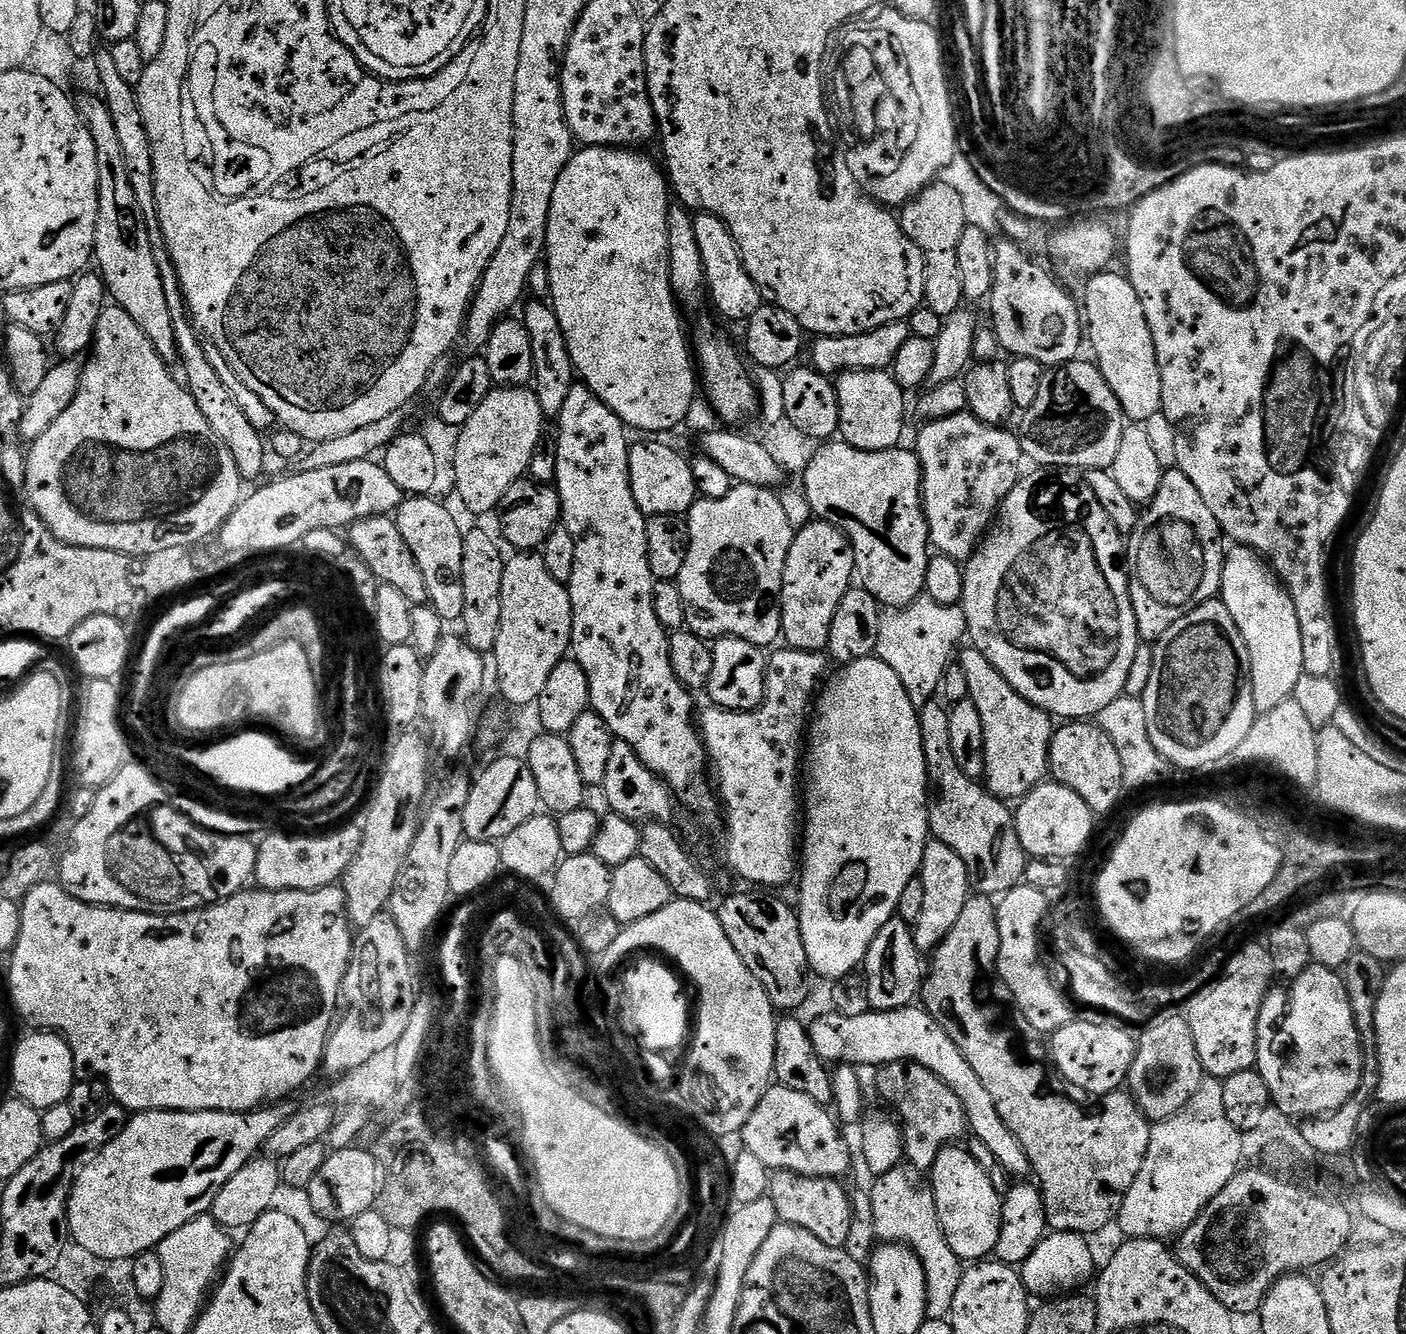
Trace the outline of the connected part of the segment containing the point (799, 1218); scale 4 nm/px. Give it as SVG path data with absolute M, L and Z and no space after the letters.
M776 1172L771 1177L767 1195L772 1197L777 1221L781 1224L798 1226L806 1230L806 1234L814 1234L818 1242L826 1242L826 1246L844 1248L850 1233L852 1220L852 1202L849 1189L844 1189L839 1179L827 1176L803 1176L797 1172Z

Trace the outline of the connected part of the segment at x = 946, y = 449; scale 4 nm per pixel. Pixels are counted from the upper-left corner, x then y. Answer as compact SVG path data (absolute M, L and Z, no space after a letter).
M971 412L929 420L916 436L914 451L924 475L924 517L931 547L941 556L966 562L976 553L1005 498L1020 480L1026 457L1020 437L1004 426L987 424Z

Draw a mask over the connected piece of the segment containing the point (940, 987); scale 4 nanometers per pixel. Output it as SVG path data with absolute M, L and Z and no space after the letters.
M979 894L973 895L966 902L958 923L954 930L935 949L936 961L932 969L927 969L922 980L922 1004L928 1013L933 1016L954 1038L954 1042L962 1050L966 1062L974 1074L986 1086L990 1099L994 1101L994 1107L1002 1122L1018 1142L1022 1142L1022 1150L1026 1150L1026 1158L1032 1163L1032 1176L1041 1192L1044 1193L1044 1209L1048 1219L1048 1228L1052 1232L1076 1232L1091 1234L1102 1230L1108 1223L1115 1221L1122 1208L1123 1199L1127 1191L1133 1186L1138 1172L1142 1168L1143 1159L1150 1147L1151 1130L1153 1121L1145 1116L1143 1110L1136 1104L1136 1099L1131 1092L1121 1090L1112 1092L1103 1097L1101 1106L1097 1112L1087 1112L1080 1104L1059 1096L1056 1092L1040 1092L1044 1088L1044 1072L1036 1064L1023 1060L1016 1053L1012 1045L1012 1036L1004 1028L996 1025L996 1012L987 1008L980 1001L976 993L976 983L980 980L980 971L983 968L995 969L1000 938L998 934L998 922L996 921L996 904L989 897Z

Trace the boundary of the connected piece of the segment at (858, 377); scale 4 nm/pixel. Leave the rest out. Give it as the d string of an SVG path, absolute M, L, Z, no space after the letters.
M854 370L835 377L843 443L867 452L881 452L897 447L904 436L905 389L892 377L891 371Z

